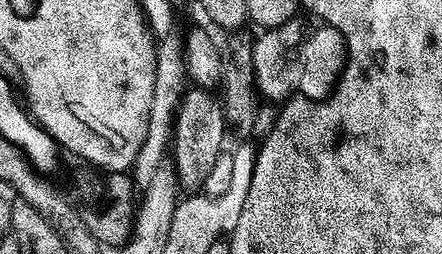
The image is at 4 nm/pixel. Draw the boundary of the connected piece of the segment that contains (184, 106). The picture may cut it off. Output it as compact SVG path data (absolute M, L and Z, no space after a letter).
M189 89L183 95L174 121L174 142L176 138L174 165L180 189L184 192L203 191L206 176L210 176L210 168L214 168L214 164L225 149L224 130L226 131L226 123L223 109L217 101L215 103L206 94L208 92L205 89L199 89Z

